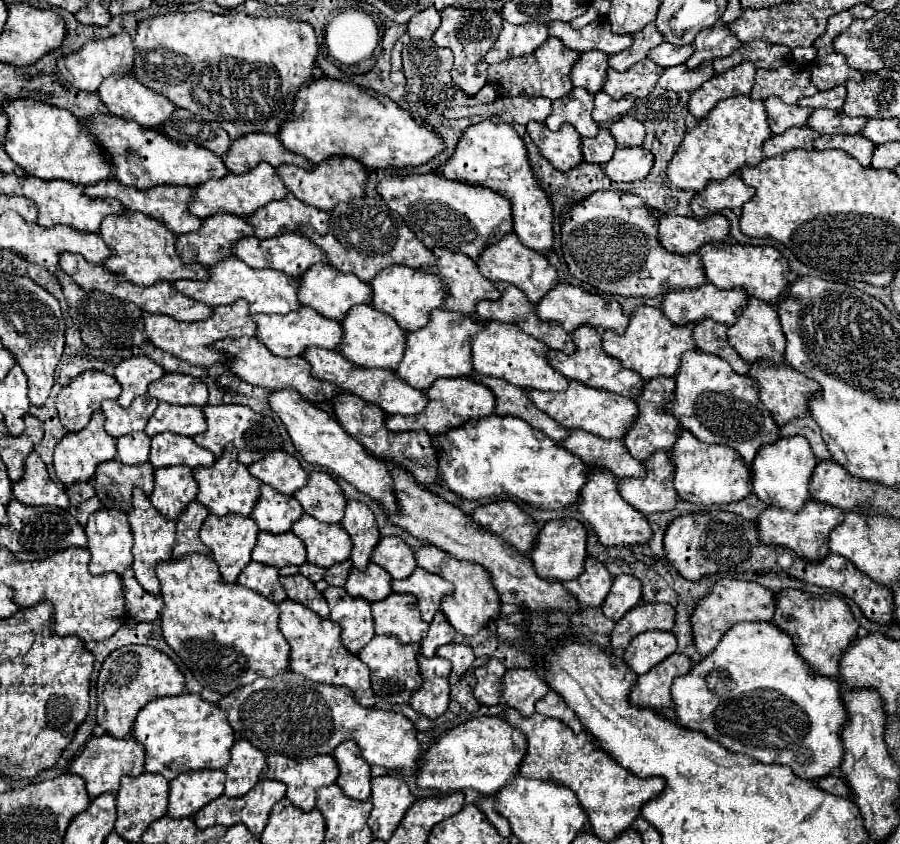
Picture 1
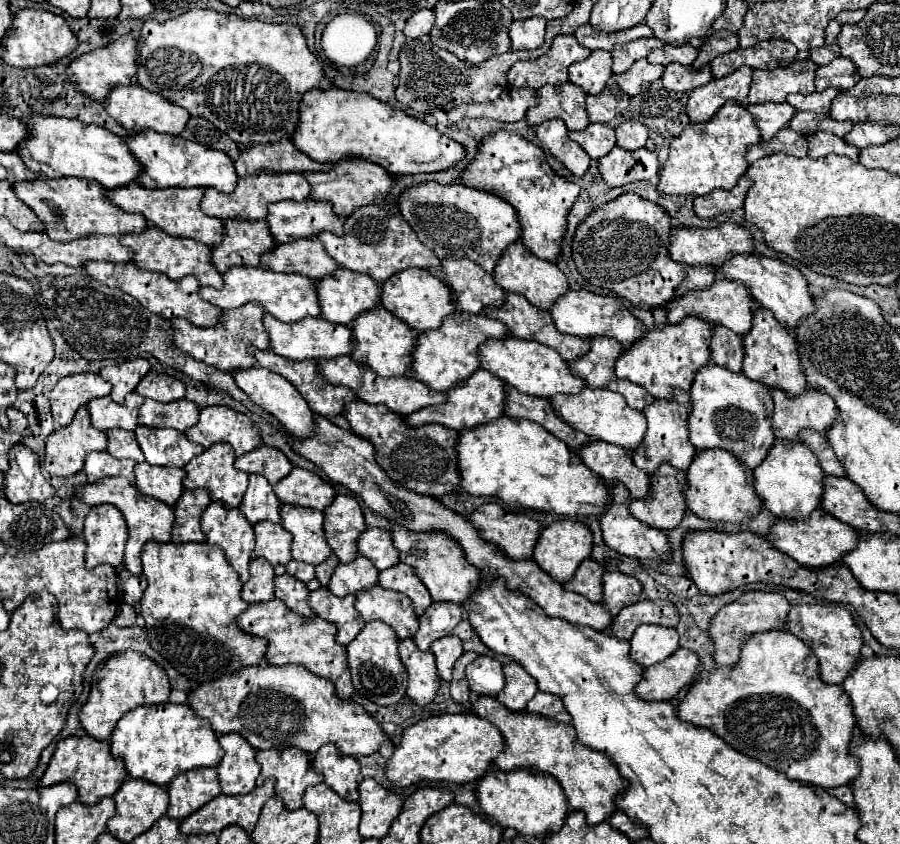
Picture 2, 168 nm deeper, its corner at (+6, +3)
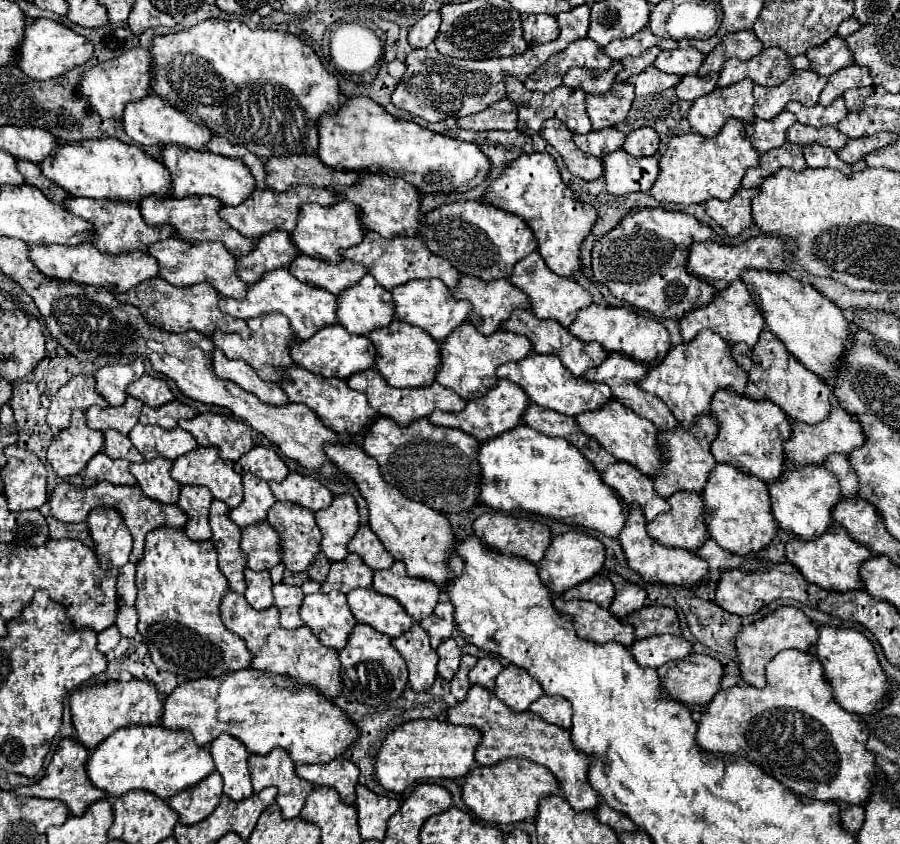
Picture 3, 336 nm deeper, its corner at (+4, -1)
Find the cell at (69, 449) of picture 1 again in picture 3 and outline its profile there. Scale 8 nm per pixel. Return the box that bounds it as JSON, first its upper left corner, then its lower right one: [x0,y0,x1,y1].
[47,411,103,477]

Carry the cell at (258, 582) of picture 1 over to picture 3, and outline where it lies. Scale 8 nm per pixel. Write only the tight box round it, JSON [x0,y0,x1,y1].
[245,569,273,609]

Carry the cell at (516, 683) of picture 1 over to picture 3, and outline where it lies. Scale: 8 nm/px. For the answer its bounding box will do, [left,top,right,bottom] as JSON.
[495,665,543,711]

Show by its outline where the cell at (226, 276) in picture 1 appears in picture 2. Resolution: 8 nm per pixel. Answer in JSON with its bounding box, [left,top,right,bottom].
[199,267,321,323]

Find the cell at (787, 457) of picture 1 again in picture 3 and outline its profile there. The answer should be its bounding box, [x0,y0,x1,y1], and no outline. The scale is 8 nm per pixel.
[769,465,841,539]

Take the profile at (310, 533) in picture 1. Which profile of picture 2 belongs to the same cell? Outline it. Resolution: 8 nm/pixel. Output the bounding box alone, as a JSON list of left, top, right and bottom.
[281,505,333,565]

